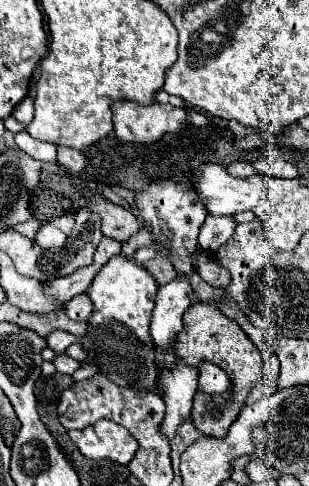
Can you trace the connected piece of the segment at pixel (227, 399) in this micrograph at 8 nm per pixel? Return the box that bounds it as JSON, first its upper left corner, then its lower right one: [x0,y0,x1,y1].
[173,301,263,437]

